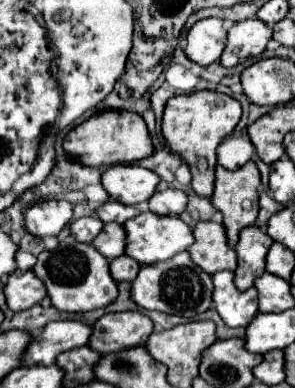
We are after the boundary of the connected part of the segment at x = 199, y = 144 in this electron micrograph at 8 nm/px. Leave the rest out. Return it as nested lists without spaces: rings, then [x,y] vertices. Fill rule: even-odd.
[[[198,91],[192,95],[180,95],[172,97],[166,103],[164,117],[162,117],[162,135],[166,143],[170,145],[172,153],[176,153],[182,161],[188,163],[192,171],[192,189],[202,195],[210,197],[214,191],[214,167],[216,167],[216,147],[218,143],[232,133],[232,129],[238,125],[242,115],[240,103],[224,93],[216,91]],[[196,159],[206,159],[206,169],[200,171],[196,165]]]

